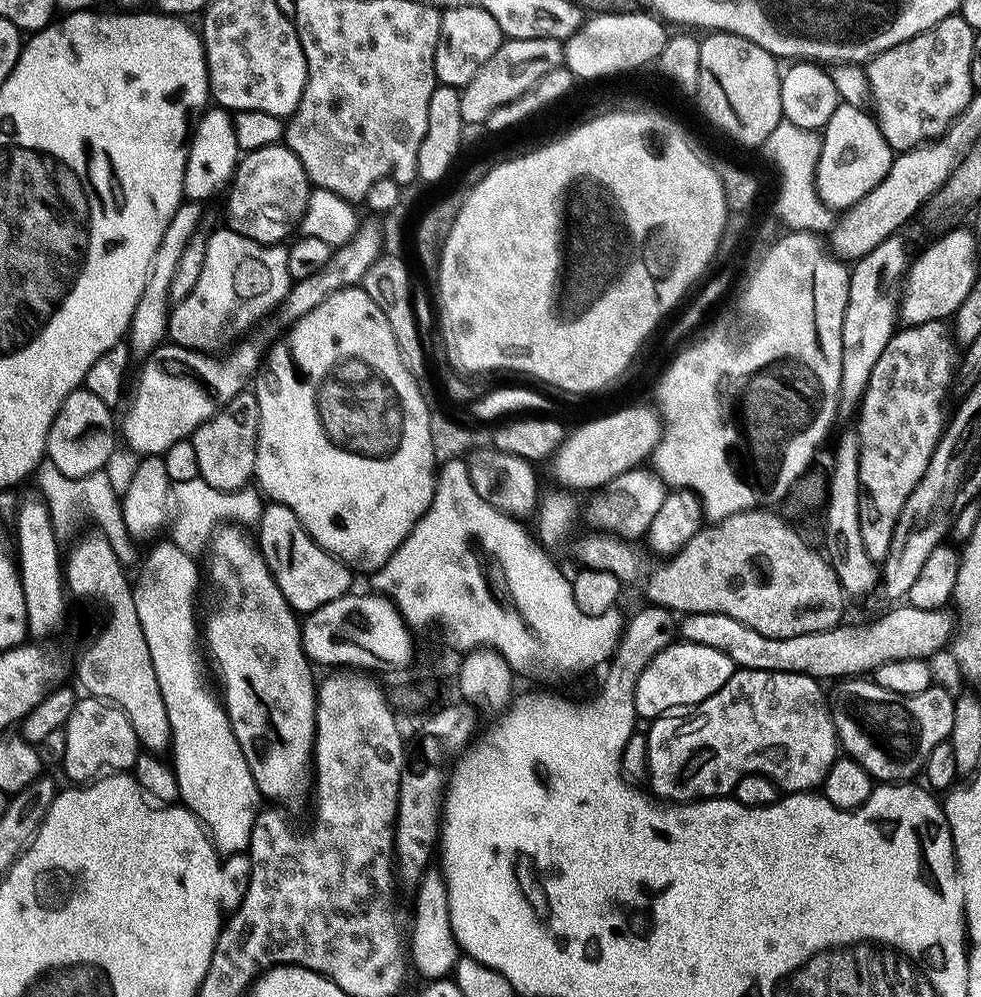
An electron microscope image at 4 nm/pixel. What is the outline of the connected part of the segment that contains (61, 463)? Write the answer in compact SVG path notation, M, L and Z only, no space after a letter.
M83 386L75 388L62 402L48 431L47 459L62 474L66 474L72 479L80 479L83 476L107 469L109 467L108 459L111 458L112 451L116 448L116 440L118 444L118 424L117 421L116 424L112 421L112 412L113 409L106 402L102 402L102 398L98 398L98 394L90 394L90 390Z

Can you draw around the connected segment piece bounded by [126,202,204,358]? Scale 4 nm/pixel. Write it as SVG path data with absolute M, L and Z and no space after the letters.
M181 202L178 210L174 210L174 218L170 218L170 226L166 226L166 234L162 234L162 242L158 246L158 254L154 254L152 269L146 282L146 290L142 290L142 298L138 298L138 306L134 306L132 325L126 333L127 343L131 351L147 358L152 355L155 348L165 343L168 335L168 318L170 315L170 282L178 270L178 258L182 258L182 252L192 237L201 231L200 219L203 218L203 207L199 203Z

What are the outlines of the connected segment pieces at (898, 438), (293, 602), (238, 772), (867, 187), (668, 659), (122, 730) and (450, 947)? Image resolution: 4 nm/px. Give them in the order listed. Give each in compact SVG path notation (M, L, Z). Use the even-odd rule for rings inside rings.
M943 320L913 324L893 332L878 357L864 396L860 399L860 522L866 554L882 562L890 550L894 526L906 506L906 498L918 486L922 474L944 433L950 416L948 391L956 368L958 345Z
M265 503L258 532L258 547L262 558L293 612L313 612L318 610L318 606L326 606L326 602L334 602L334 598L342 598L353 591L352 569L343 564L337 556L322 550L322 546L314 542L314 538L294 514L294 510L290 510L285 504Z
M170 538L157 539L144 565L140 568L140 577L135 577L135 591L132 597L138 610L138 622L142 622L142 630L146 634L146 646L150 646L150 658L156 667L156 677L164 704L168 708L168 717L172 727L171 763L176 769L180 800L183 807L188 808L200 819L207 833L216 845L217 853L224 858L247 853L252 837L252 827L256 821L258 805L262 797L256 788L254 774L250 774L250 766L238 746L224 711L223 703L212 697L210 689L204 685L204 676L200 673L200 664L196 661L196 644L198 648L198 616L196 620L196 604L192 599L196 596L196 587L202 580L202 568L196 565L197 557L182 550Z
M840 103L834 114L830 114L830 122L826 122L822 132L828 136L828 144L821 141L816 188L820 199L828 196L824 201L828 208L847 210L863 197L860 192L866 195L878 186L878 182L882 182L882 178L886 178L894 153L876 125L873 113L858 105ZM832 180L844 180L844 184L832 184ZM844 188L848 188L848 192L844 192ZM852 188L856 188L856 192L852 192Z
M687 642L667 644L642 670L636 683L634 702L637 717L655 718L673 710L688 710L714 694L732 676L734 665L722 650Z
M81 695L63 727L66 730L66 758L62 771L72 779L69 781L83 786L105 774L124 774L135 769L142 741L136 733L137 725L130 722L117 704L109 704L97 696Z
M435 871L424 873L423 880L416 885L416 913L412 916L412 932L410 928L410 964L424 975L425 981L442 980L453 975L456 962L462 955L462 949L456 943L450 922L450 906L448 905L448 887L443 878L438 878Z

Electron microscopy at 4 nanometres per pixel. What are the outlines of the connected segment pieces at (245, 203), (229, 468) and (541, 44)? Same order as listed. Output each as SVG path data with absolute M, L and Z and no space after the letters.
M283 143L249 151L236 165L226 192L227 227L259 244L287 241L293 235L291 232L295 233L300 227L312 189L302 162L298 162L298 158Z
M255 391L238 393L219 412L215 412L206 423L198 426L190 439L194 452L198 454L199 478L217 490L238 491L245 487L256 474L256 439L258 438L258 398Z
M522 38L521 40L505 39L502 46L498 46L497 52L490 57L490 62L470 78L470 82L460 92L460 118L465 125L483 125L498 110L498 106L506 106L510 102L517 100L519 96L526 95L529 90L536 87L539 80L543 80L546 74L557 71L561 67L564 59L564 46L559 40L550 38Z

